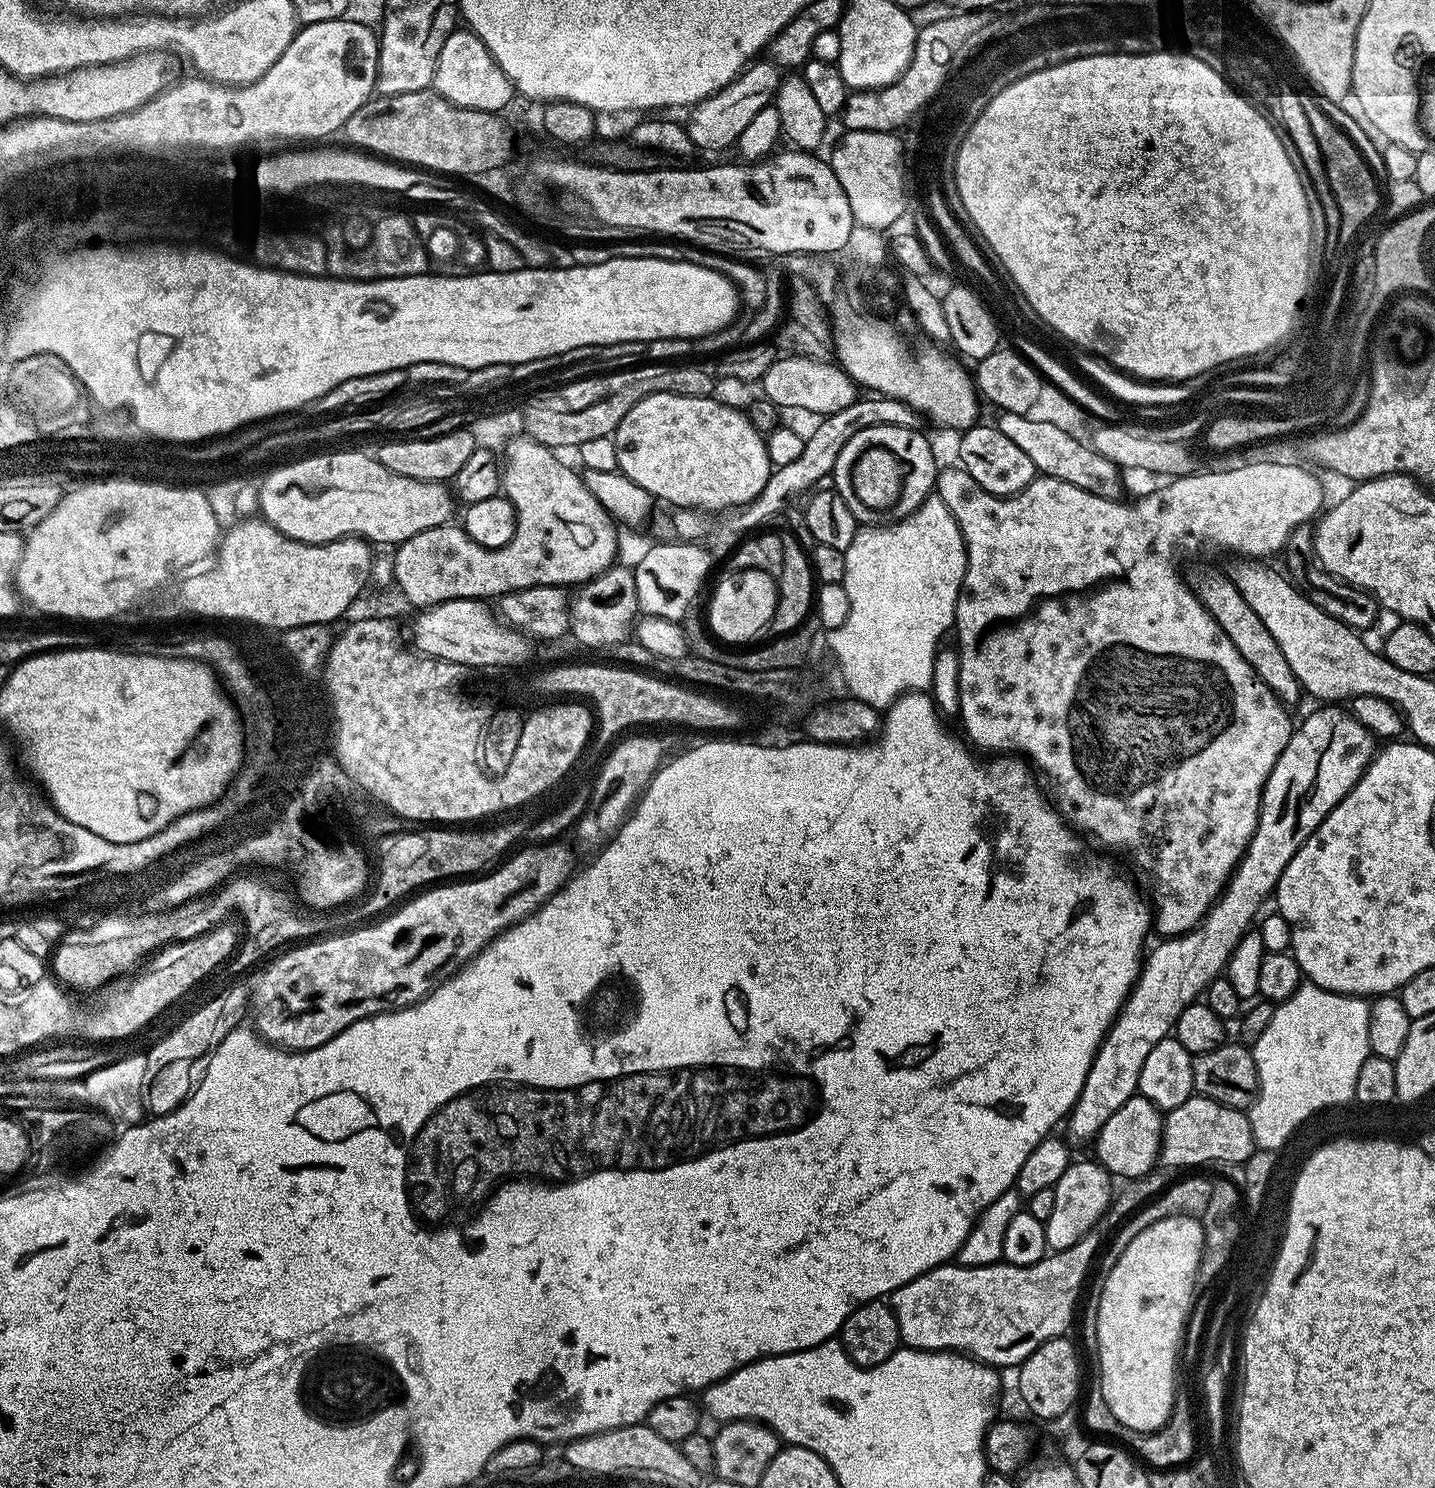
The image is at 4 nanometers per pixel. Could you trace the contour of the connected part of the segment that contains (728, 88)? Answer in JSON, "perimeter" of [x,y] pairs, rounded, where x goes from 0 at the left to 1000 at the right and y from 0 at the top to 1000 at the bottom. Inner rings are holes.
{"perimeter":[[[526,41],[519,46],[515,51],[507,56],[503,60],[493,65],[489,69],[483,71],[479,75],[479,79],[477,81],[479,91],[483,99],[492,102],[502,102],[509,100],[514,93],[522,86],[523,80],[533,73],[540,65],[541,59],[545,53],[544,48],[537,41]]]}

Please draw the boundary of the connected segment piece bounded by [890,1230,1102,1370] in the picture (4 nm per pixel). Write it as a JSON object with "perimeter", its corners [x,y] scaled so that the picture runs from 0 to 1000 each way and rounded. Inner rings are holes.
{"perimeter":[[[757,828],[748,837],[733,841],[721,851],[661,848],[649,852],[620,872],[628,901],[642,909],[668,909],[695,921],[707,920],[723,905],[748,892],[753,865],[768,839],[765,829]]]}

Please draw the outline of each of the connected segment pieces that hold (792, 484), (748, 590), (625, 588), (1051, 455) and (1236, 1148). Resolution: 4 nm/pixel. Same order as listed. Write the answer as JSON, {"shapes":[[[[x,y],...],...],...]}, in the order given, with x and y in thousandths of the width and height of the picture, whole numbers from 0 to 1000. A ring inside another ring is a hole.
{"shapes":[[[[605,266],[603,267],[605,268],[598,267],[592,273],[590,273],[589,276],[574,280],[566,292],[562,292],[556,308],[553,310],[549,310],[548,313],[540,314],[531,331],[528,332],[528,335],[517,341],[509,342],[502,346],[501,347],[502,353],[514,362],[533,353],[539,345],[549,341],[552,335],[562,329],[564,330],[573,321],[576,322],[579,319],[587,300],[592,294],[598,292],[599,289],[605,288],[609,286],[629,286],[630,288],[636,288],[638,290],[642,290],[645,287],[644,281],[630,271],[619,267]]],[[[530,383],[508,384],[507,386],[500,391],[493,403],[492,419],[500,431],[507,434],[518,434],[530,424],[532,425],[538,417],[541,407],[541,391],[538,387]]],[[[432,381],[423,382],[398,399],[396,404],[396,425],[407,435],[426,435],[433,432],[437,427],[438,429],[439,420],[445,414],[442,384],[440,381]]],[[[706,277],[698,278],[694,282],[694,286],[707,300],[711,300],[715,306],[721,310],[723,318],[725,319],[740,321],[746,326],[751,327],[758,331],[762,331],[767,334],[780,335],[783,331],[782,327],[781,315],[764,304],[764,302],[753,298],[743,290],[730,284],[721,284],[714,279]]],[[[832,735],[824,741],[824,743],[811,750],[808,782],[814,785],[831,786],[833,782],[842,782],[844,780],[847,782],[864,784],[875,773],[875,765],[871,759],[869,749],[865,745],[850,742],[843,737]]]]}

